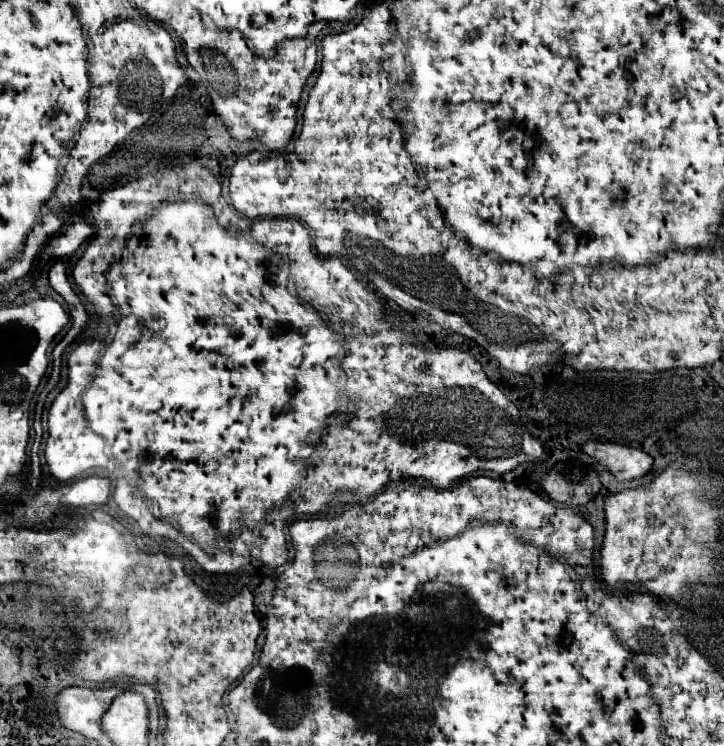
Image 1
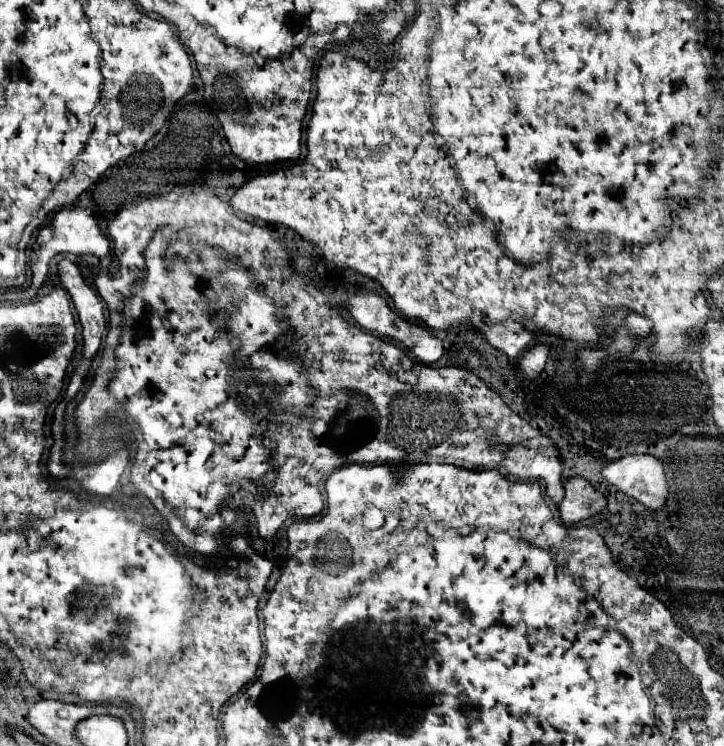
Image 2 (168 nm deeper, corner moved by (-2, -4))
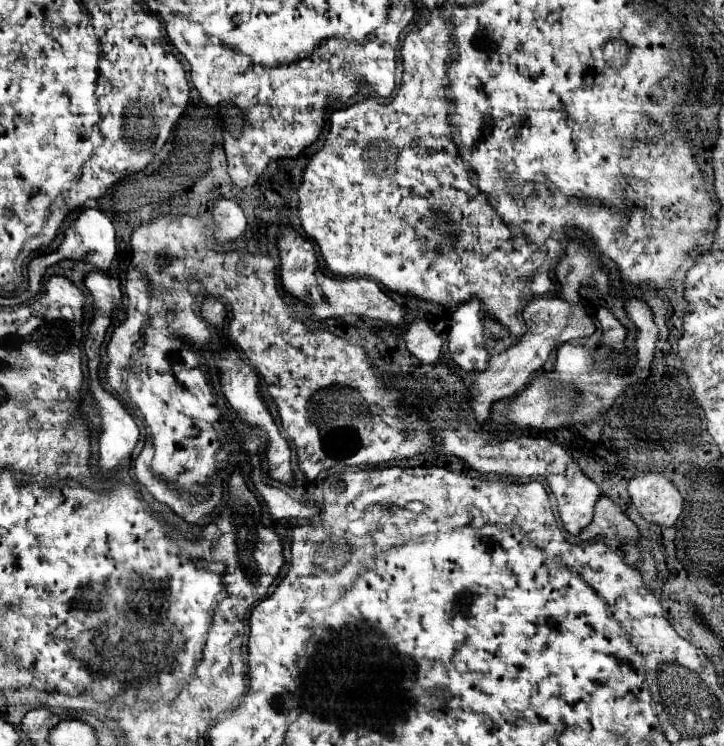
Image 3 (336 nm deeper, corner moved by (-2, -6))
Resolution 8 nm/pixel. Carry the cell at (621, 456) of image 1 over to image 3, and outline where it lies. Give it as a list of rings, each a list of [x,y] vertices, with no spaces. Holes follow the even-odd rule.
[[[641,471],[629,479],[627,491],[637,511],[649,523],[671,527],[681,515],[683,497],[663,473]]]

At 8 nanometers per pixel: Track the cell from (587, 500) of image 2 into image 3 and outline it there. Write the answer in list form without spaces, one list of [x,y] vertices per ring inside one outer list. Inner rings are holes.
[[[599,497],[599,503],[595,503],[595,515],[593,523],[589,523],[579,537],[583,541],[595,539],[595,537],[607,537],[607,539],[637,539],[639,531],[635,523],[623,515],[623,511],[609,499]]]

